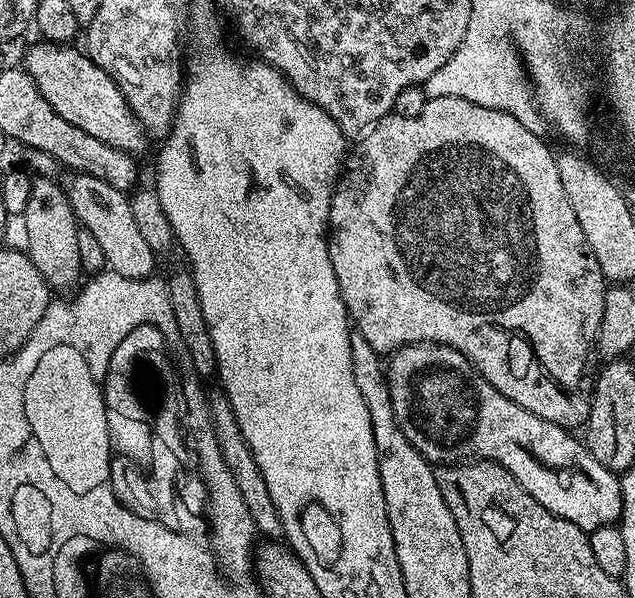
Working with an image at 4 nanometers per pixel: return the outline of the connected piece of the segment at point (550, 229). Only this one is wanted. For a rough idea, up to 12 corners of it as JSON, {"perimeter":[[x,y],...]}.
{"perimeter":[[464,98],[347,152],[372,351],[574,431],[608,282],[558,157]]}

